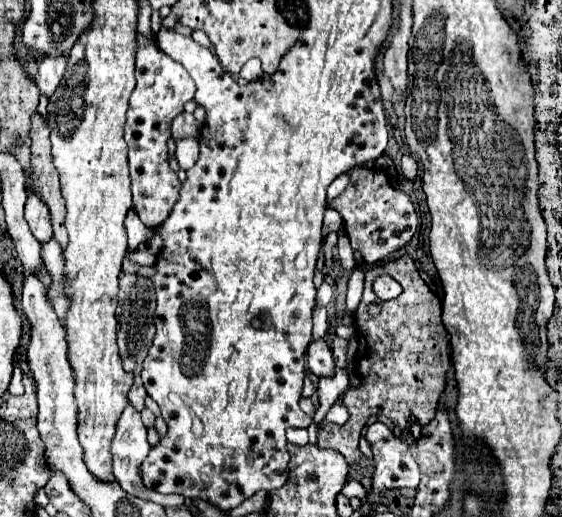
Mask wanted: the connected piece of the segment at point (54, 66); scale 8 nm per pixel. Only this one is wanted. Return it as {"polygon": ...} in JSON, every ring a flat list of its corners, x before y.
{"polygon":[[65,54,43,56,43,60,39,64,39,72,35,76,35,82,37,82,39,90,41,90,41,94,51,96,57,90,65,66,67,66,67,56]]}

